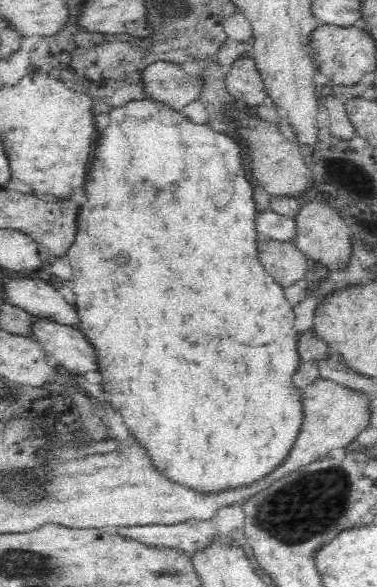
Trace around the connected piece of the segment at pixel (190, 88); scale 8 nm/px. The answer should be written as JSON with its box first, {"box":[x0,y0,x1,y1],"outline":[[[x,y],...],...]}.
{"box":[139,62,203,111],"outline":[[[153,62],[145,66],[139,80],[143,98],[155,99],[176,111],[197,100],[203,88],[199,74],[187,74],[174,62]]]}

